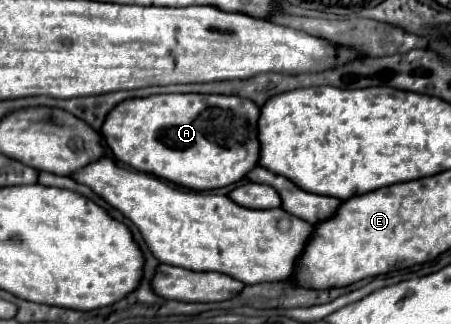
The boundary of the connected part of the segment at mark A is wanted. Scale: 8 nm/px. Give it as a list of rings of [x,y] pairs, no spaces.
[[[158,94],[134,98],[114,108],[102,126],[102,134],[118,162],[184,188],[216,190],[244,180],[258,166],[258,118],[260,108],[252,100],[246,108],[246,100],[240,96]]]

